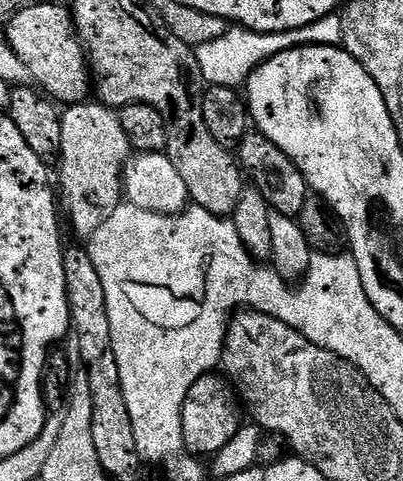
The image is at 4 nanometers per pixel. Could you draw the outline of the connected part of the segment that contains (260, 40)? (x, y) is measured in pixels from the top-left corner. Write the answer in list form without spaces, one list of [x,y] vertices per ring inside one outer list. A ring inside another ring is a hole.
[[[338,16],[323,17],[317,23],[306,25],[284,33],[254,33],[242,27],[228,28],[219,39],[195,49],[195,58],[199,64],[200,78],[208,86],[229,85],[239,87],[251,76],[252,71],[261,63],[265,63],[273,55],[284,53],[290,49],[298,49],[301,45],[339,45],[341,41],[341,21]]]

